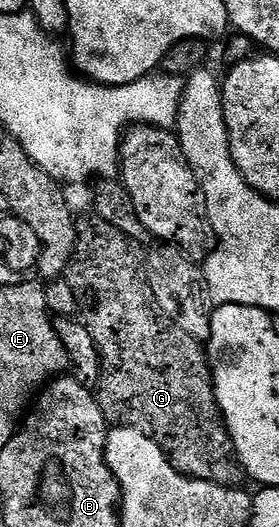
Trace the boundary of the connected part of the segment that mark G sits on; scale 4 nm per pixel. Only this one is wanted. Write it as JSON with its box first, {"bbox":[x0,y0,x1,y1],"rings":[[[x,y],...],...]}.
{"bbox":[66,215,244,489],"rings":[[[90,215],[76,226],[76,250],[66,270],[66,280],[78,299],[78,317],[94,335],[100,352],[100,384],[98,400],[106,420],[116,427],[142,431],[166,455],[166,459],[184,477],[221,485],[227,489],[243,486],[244,468],[236,460],[236,452],[216,402],[212,386],[212,367],[205,346],[178,327],[158,307],[148,282],[146,253],[117,227]]]}

